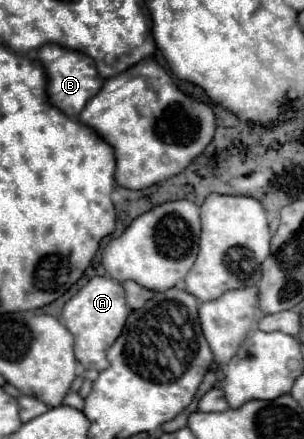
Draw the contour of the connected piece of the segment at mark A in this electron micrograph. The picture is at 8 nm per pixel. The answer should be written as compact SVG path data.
M93 277L75 297L71 297L65 303L61 313L61 323L73 333L75 357L85 369L95 369L95 371L107 369L109 361L105 353L123 331L129 311L131 309L125 303L125 291L121 283L111 277Z

